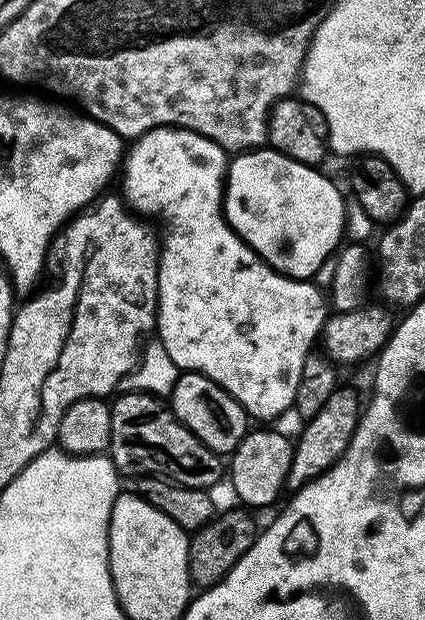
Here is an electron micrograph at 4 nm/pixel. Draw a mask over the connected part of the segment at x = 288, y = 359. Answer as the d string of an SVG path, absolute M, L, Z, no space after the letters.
M181 126L149 130L132 146L133 151L130 154L128 151L123 162L124 201L138 215L150 214L165 222L165 238L163 234L159 242L155 323L155 334L161 337L161 342L144 343L136 368L119 380L117 390L123 394L143 392L169 396L179 371L192 372L215 380L215 384L239 400L250 419L277 418L290 413L303 376L304 360L314 349L313 341L316 343L322 337L327 319L324 296L312 286L312 281L278 274L229 227L223 209L227 173L227 152L223 147Z

